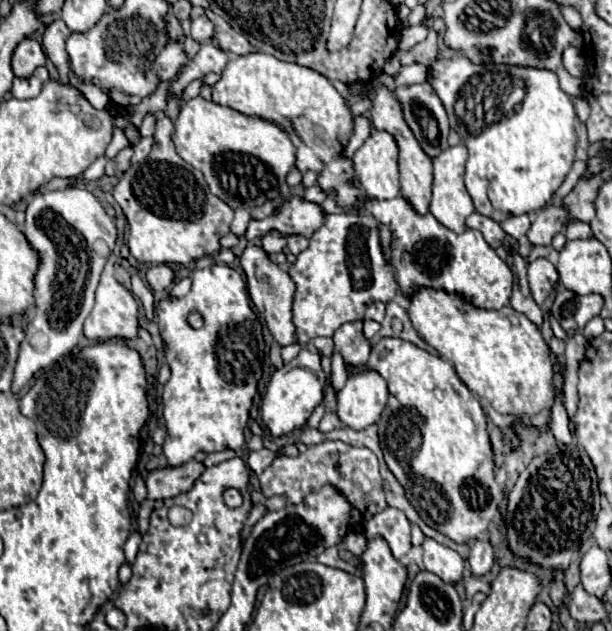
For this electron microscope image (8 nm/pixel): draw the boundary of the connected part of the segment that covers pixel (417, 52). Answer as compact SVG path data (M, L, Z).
M430 29L426 39L415 45L409 51L397 51L395 55L400 59L401 65L410 65L415 61L417 63L430 66L438 56L439 35L433 29Z

